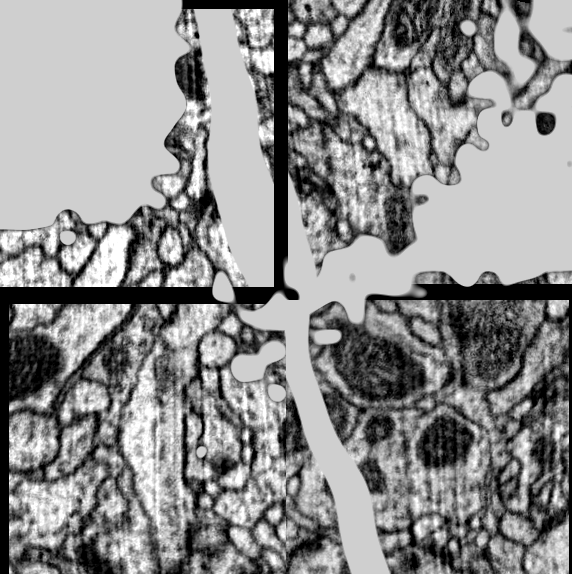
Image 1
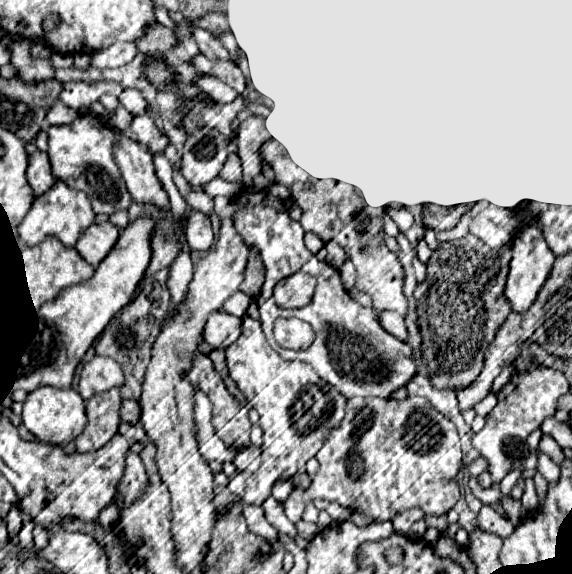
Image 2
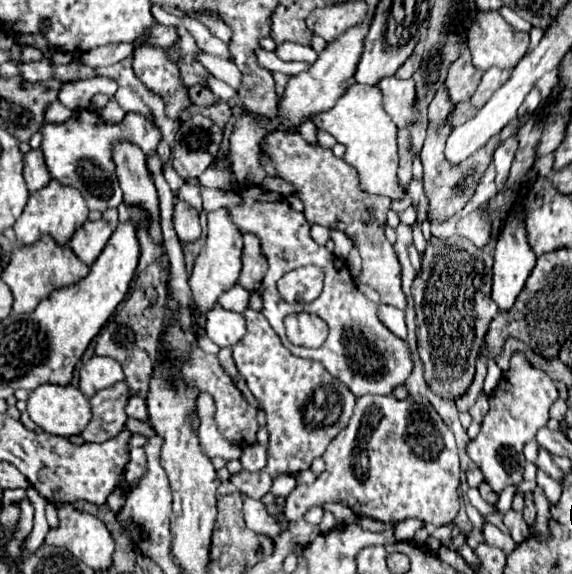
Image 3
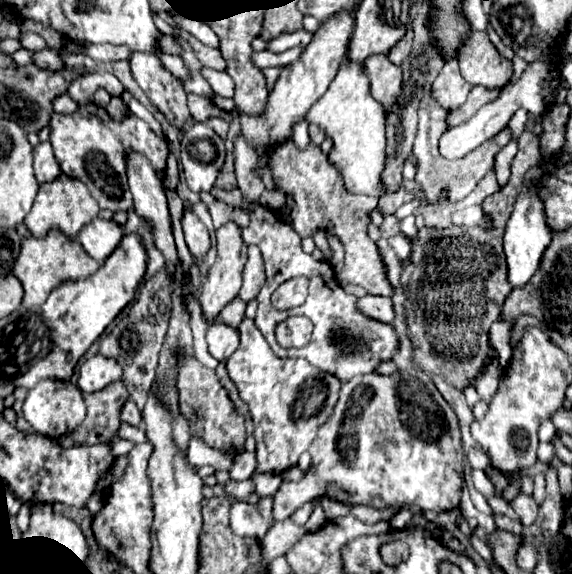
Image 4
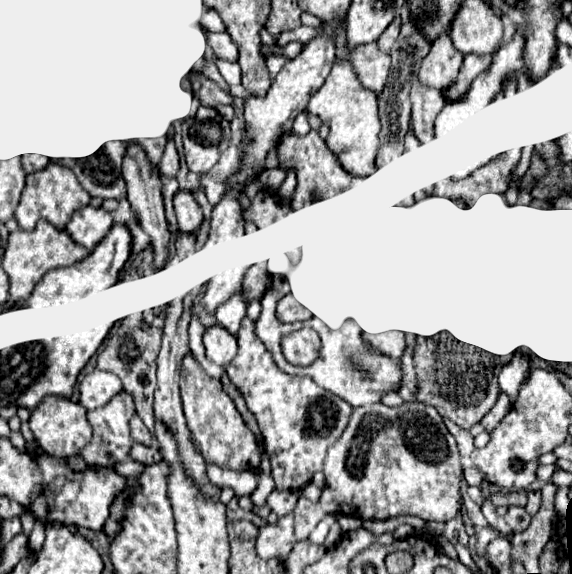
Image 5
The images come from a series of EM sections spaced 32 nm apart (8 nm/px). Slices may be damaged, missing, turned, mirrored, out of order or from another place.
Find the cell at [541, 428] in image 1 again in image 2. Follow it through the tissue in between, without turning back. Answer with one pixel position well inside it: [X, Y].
[522, 405]

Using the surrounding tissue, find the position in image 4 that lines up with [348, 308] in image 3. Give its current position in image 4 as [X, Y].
[331, 304]

